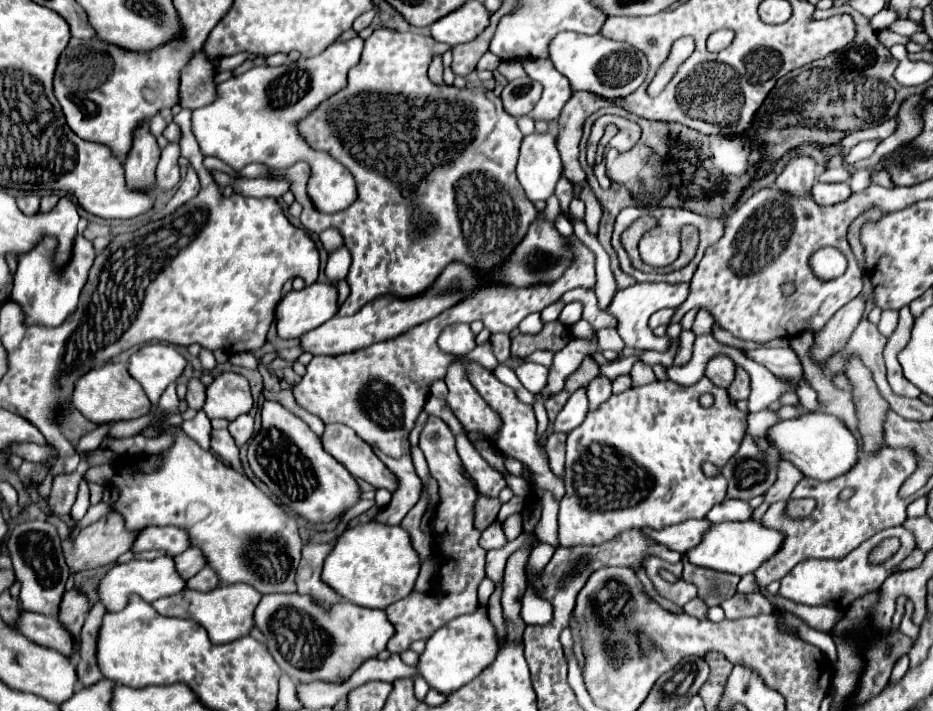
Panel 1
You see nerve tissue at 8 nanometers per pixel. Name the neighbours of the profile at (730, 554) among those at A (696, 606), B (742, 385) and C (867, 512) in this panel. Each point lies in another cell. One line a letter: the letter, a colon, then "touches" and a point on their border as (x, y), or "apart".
A: apart
B: apart
C: touches (779, 546)

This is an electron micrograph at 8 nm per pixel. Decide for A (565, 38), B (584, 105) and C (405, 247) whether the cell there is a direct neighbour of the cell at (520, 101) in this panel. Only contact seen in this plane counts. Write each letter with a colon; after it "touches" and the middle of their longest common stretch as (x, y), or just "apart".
A: apart
B: apart
C: touches (505, 109)

